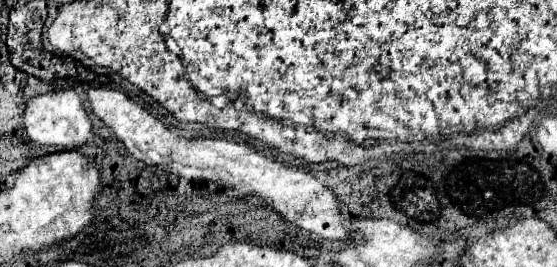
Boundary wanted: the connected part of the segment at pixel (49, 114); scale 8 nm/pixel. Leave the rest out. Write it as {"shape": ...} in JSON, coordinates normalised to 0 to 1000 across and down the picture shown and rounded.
{"shape":[[[118,311],[90,326],[79,348],[57,356],[47,378],[47,401],[43,401],[43,476],[47,476],[50,513],[61,536],[97,543],[101,558],[122,558],[122,566],[154,543],[169,513],[162,446],[158,446],[158,431],[151,416],[151,393],[147,393],[147,371]]]}

